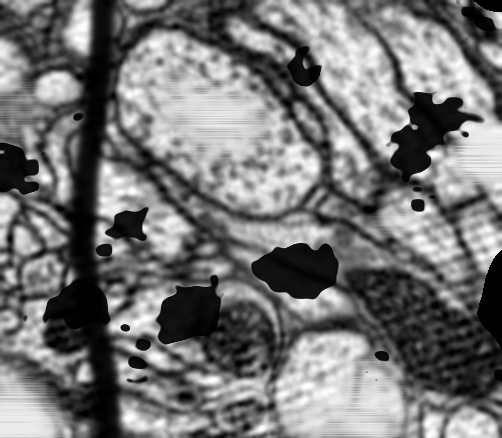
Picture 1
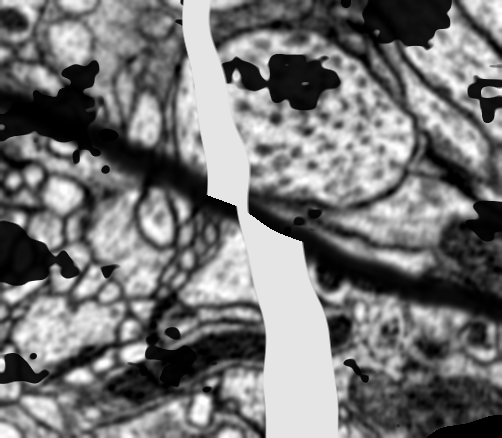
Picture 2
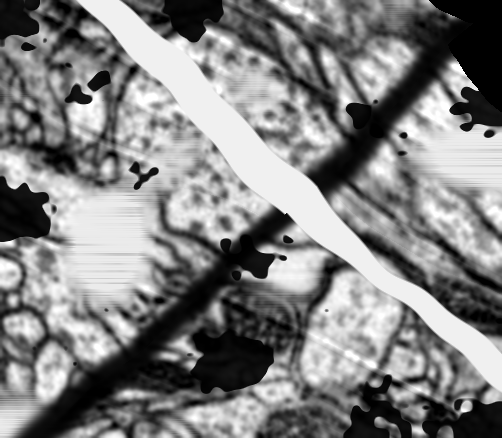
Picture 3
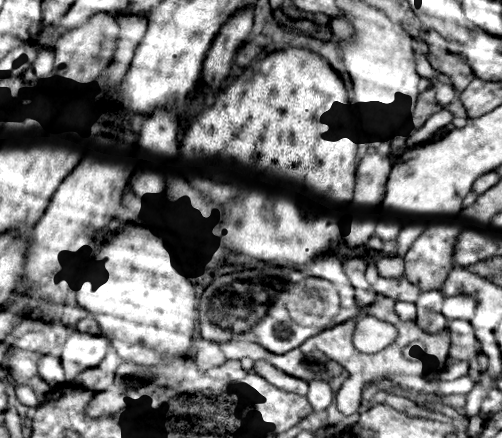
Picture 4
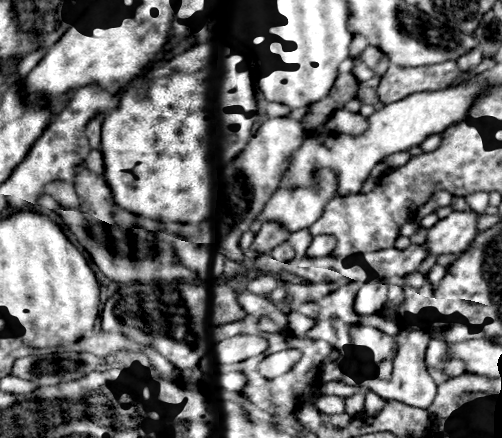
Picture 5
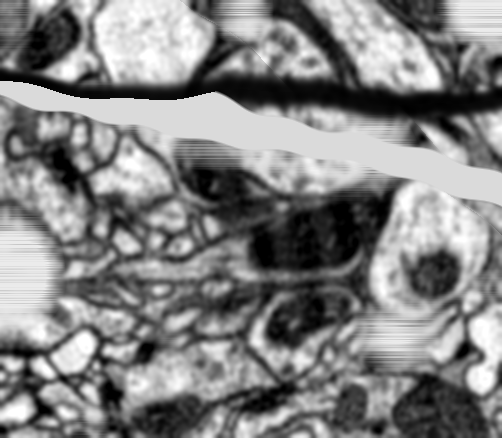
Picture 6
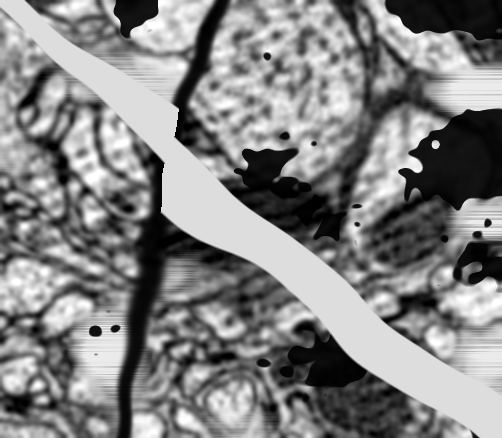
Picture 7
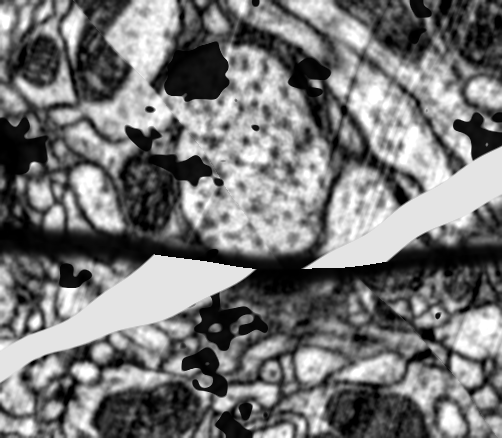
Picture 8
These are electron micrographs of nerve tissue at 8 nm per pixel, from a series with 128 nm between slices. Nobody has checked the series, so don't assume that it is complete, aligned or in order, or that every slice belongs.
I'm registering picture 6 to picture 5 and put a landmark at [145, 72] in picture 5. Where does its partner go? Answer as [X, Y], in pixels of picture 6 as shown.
[320, 45]

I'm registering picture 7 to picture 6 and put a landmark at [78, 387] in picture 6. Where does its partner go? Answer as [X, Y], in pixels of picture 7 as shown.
[55, 357]

